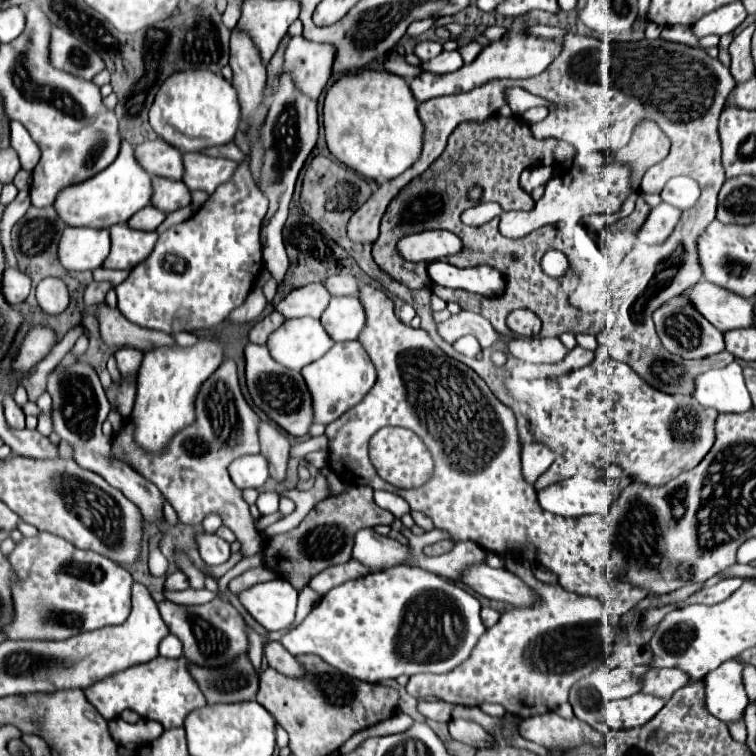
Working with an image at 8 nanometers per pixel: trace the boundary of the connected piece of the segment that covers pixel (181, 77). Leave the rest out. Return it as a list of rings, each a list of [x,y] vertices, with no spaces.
[[[209,71],[173,73],[161,85],[149,109],[149,123],[163,141],[187,153],[225,145],[235,139],[239,129],[237,91],[227,79],[223,79],[223,75]]]

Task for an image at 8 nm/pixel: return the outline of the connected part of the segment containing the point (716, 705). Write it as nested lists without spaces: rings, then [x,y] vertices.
[[[737,659],[723,661],[717,669],[709,671],[703,681],[707,711],[727,725],[741,721],[749,697],[741,683],[739,661]]]

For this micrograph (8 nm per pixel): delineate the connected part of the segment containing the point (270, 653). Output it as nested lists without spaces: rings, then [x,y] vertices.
[[[271,641],[265,645],[265,659],[273,669],[289,673],[291,677],[297,677],[297,673],[301,673],[301,665],[297,665],[297,659],[287,649],[283,649],[279,641]]]

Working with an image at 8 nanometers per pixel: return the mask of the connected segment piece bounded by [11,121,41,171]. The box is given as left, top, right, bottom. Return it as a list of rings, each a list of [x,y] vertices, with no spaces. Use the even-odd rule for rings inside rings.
[[[11,121],[11,139],[13,139],[13,149],[17,151],[21,159],[21,167],[27,171],[33,171],[33,167],[39,161],[41,151],[37,149],[35,141],[27,133],[27,129],[19,121]]]

